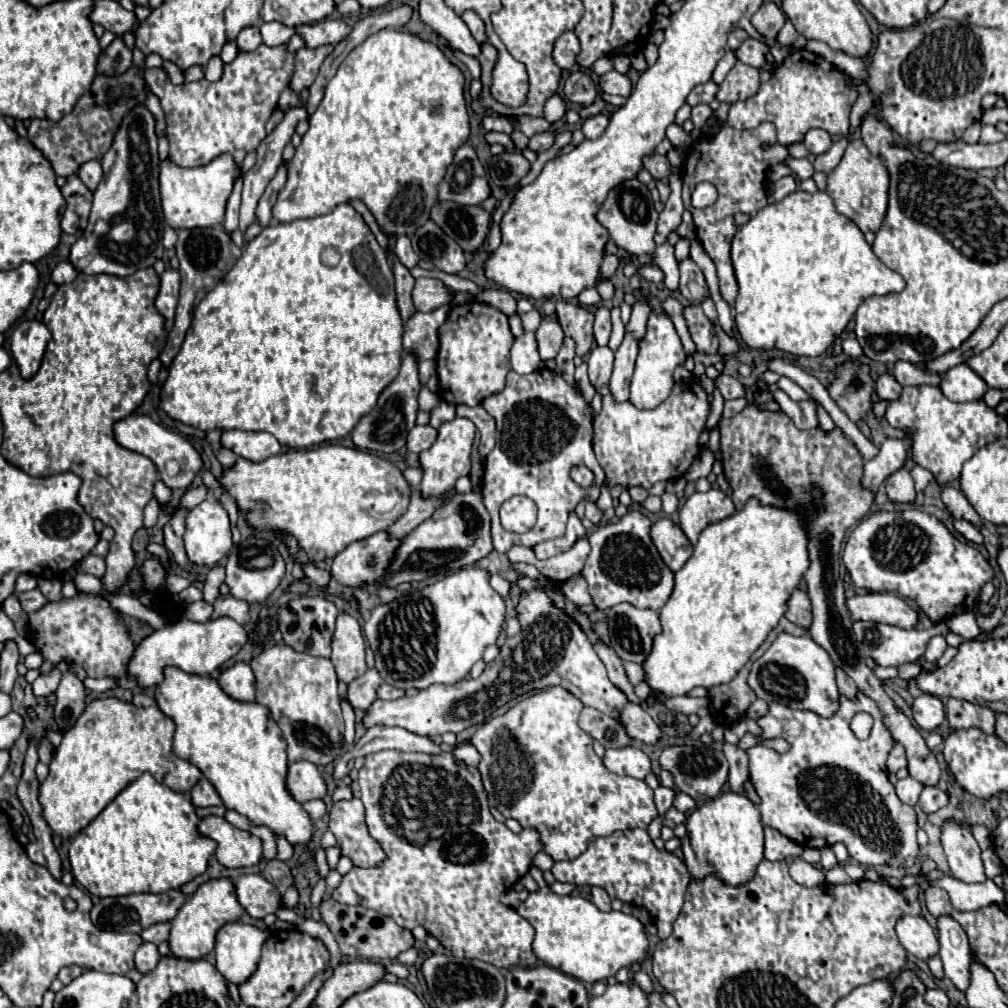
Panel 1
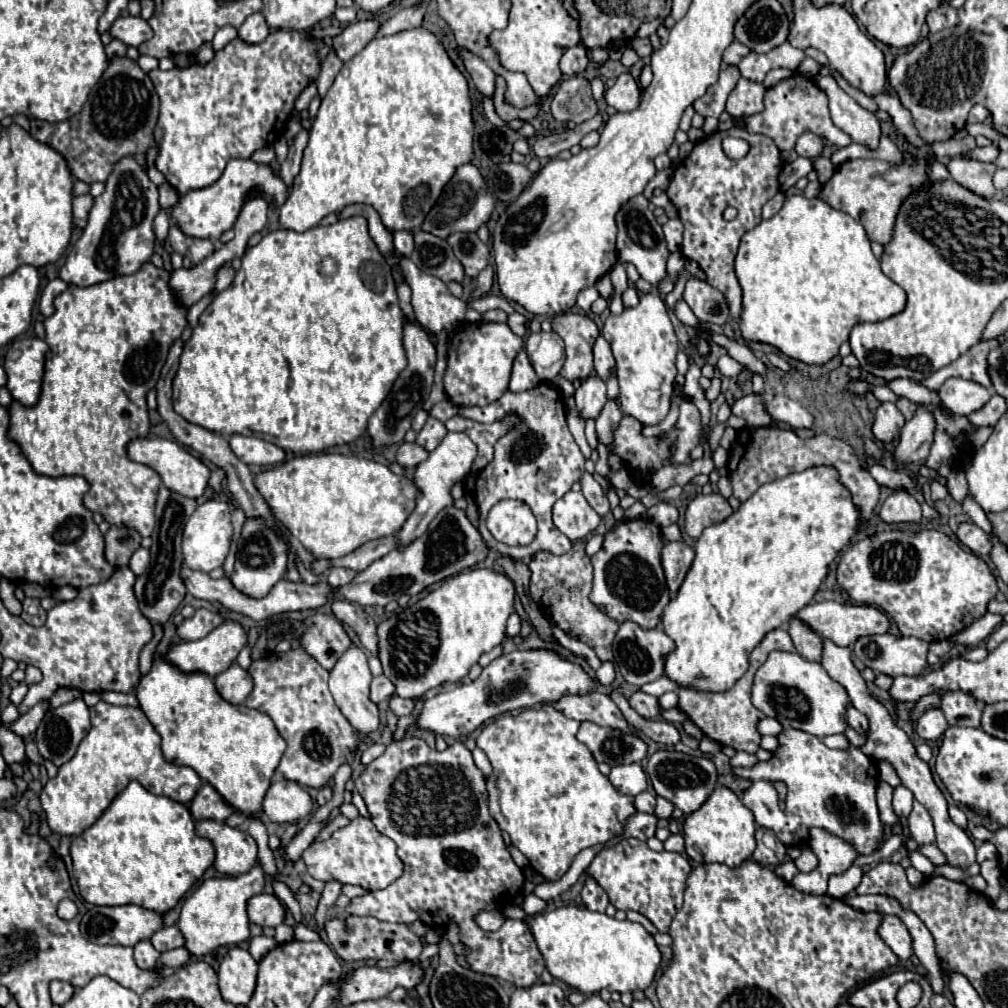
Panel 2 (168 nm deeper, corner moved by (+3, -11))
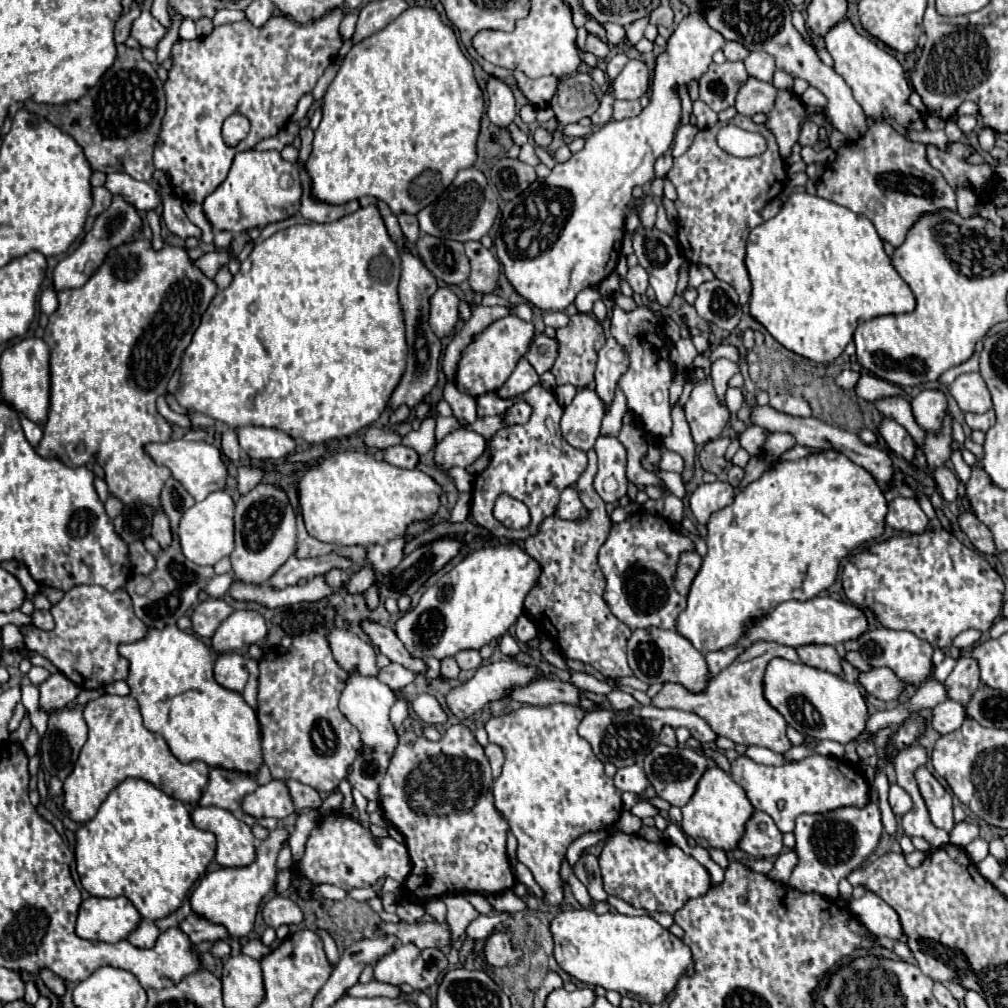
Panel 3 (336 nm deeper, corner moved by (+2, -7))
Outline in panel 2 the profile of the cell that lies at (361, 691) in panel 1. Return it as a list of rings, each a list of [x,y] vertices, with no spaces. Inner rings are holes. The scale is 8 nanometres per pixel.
[[[379,675],[379,677],[373,677],[373,683],[371,683],[371,699],[375,703],[391,697],[395,693],[395,687],[393,683],[385,677],[385,675]]]

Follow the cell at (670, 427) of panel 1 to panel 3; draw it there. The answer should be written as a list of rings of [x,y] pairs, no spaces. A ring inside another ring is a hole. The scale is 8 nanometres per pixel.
[[[706,379],[692,389],[684,413],[696,445],[706,445],[718,439],[730,419],[730,411],[724,405],[720,405],[714,395],[712,379]]]

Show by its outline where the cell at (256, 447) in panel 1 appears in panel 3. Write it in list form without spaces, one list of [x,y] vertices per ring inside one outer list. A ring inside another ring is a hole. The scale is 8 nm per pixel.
[[[240,427],[236,435],[240,447],[256,461],[278,461],[294,451],[294,439],[278,429]]]

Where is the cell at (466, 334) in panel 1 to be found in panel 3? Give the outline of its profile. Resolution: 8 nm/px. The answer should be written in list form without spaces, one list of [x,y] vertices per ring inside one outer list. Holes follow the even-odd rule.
[[[514,315],[498,319],[490,327],[486,327],[482,333],[474,335],[472,343],[464,349],[462,359],[458,363],[458,371],[454,379],[458,391],[472,395],[472,397],[498,391],[506,383],[510,373],[514,371],[518,359],[528,351],[532,337],[534,337],[532,323],[526,323]]]

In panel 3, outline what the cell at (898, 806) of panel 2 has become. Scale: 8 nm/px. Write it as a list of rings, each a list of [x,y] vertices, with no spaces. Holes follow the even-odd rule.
[[[890,785],[890,807],[896,817],[902,817],[912,809],[912,799],[900,785]]]

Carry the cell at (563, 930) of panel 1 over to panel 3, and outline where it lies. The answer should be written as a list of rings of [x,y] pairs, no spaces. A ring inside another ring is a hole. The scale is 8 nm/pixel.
[[[586,907],[568,909],[552,919],[550,933],[554,939],[554,959],[560,969],[580,983],[614,989],[622,997],[644,997],[648,1003],[662,1003],[676,987],[678,977],[692,971],[690,949],[648,915],[598,915]]]

